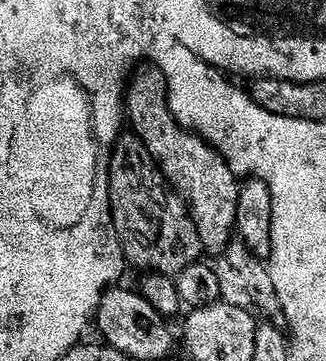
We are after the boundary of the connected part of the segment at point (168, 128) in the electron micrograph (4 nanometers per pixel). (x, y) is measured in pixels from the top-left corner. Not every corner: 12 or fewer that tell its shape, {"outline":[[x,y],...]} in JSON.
{"outline":[[154,66],[127,85],[127,122],[188,204],[205,252],[236,235],[241,180],[178,125]]}

